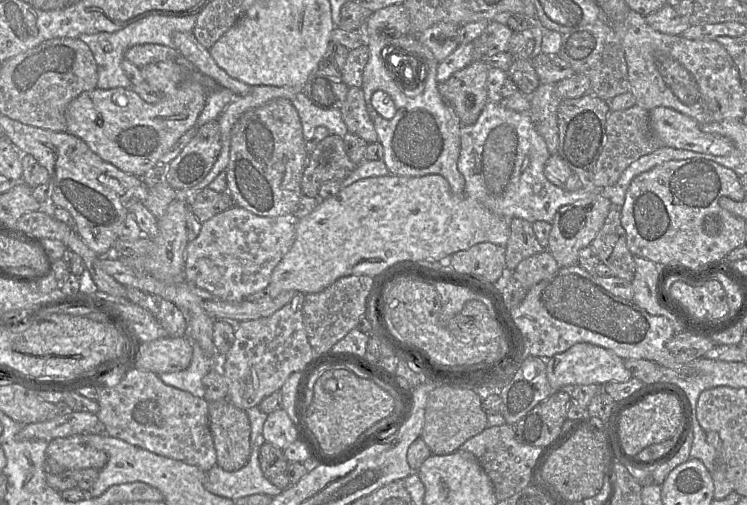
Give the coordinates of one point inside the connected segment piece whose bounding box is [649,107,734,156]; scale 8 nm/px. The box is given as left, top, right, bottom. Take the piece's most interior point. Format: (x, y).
(671, 128)

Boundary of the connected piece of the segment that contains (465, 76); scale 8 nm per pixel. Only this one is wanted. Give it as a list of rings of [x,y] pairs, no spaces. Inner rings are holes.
[[[473,61],[438,84],[440,96],[453,109],[462,126],[474,124],[489,101],[488,69],[484,62]]]

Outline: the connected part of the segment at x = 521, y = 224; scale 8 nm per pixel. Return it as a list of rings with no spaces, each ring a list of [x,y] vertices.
[[[522,218],[509,220],[510,235],[506,244],[506,267],[513,271],[518,264],[545,250],[536,239],[532,224]]]

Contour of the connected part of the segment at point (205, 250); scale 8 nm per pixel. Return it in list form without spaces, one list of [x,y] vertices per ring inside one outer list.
[[[233,205],[228,210],[225,210],[206,222],[203,222],[201,225],[201,230],[199,235],[193,240],[189,241],[186,247],[186,261],[184,269],[184,278],[195,284],[196,286],[205,289],[212,294],[218,296],[219,298],[226,301],[241,301],[243,298],[246,298],[249,295],[263,291],[270,283],[271,275],[274,268],[278,265],[281,259],[292,247],[295,237],[296,237],[296,221],[299,219],[294,219],[293,217],[262,217],[258,216],[244,208]]]

